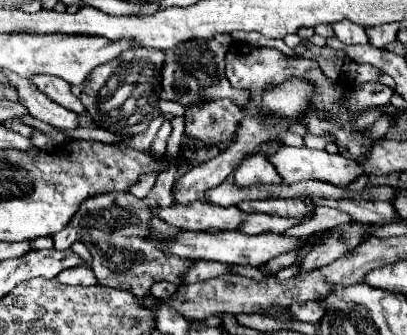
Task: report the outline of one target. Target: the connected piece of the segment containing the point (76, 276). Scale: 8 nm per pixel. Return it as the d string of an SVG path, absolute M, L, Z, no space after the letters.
M73 267L73 269L65 269L57 275L57 279L65 285L95 285L97 279L93 275L91 267Z

